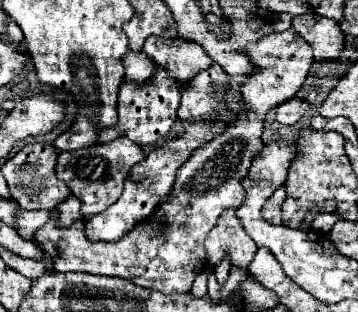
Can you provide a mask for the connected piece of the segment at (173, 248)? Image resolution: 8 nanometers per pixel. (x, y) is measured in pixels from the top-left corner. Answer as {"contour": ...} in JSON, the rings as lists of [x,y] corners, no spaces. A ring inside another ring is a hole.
{"contour":[[[291,29],[267,35],[257,47],[249,47],[249,55],[253,63],[261,67],[261,73],[257,71],[257,75],[251,75],[241,85],[245,111],[239,113],[235,121],[227,123],[221,135],[193,151],[193,155],[179,167],[169,199],[155,207],[151,217],[141,219],[129,235],[111,243],[89,241],[85,235],[87,219],[75,219],[71,227],[59,227],[59,209],[49,211],[47,223],[35,231],[33,241],[53,259],[57,271],[123,277],[139,287],[161,291],[165,295],[189,293],[193,279],[207,267],[203,247],[207,233],[225,209],[239,209],[245,201],[247,191],[243,189],[243,177],[247,177],[253,159],[265,147],[265,115],[275,105],[295,97],[313,65],[311,47],[299,35],[293,35]]]}

